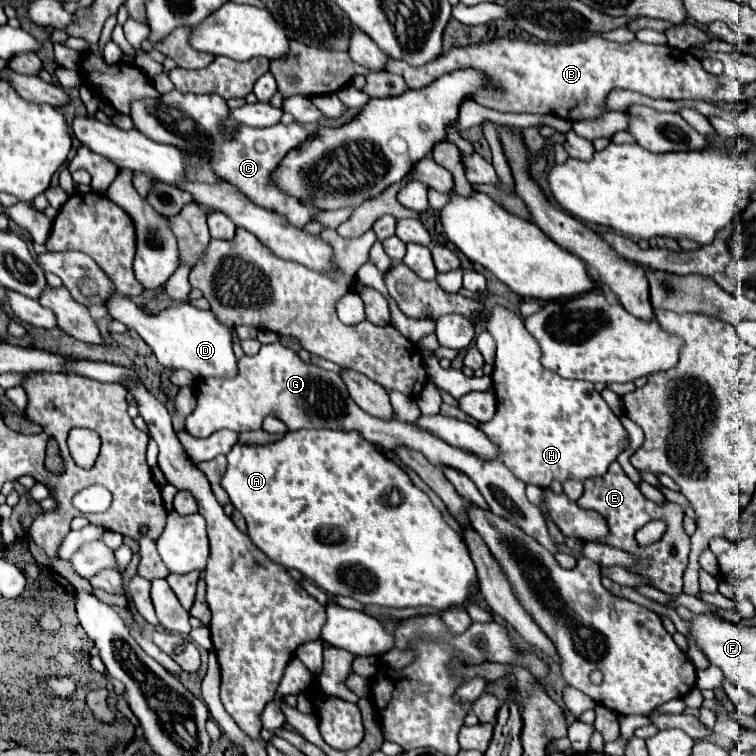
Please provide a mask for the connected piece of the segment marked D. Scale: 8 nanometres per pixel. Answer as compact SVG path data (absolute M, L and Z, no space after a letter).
M114 292L108 296L106 304L112 320L122 322L130 330L138 332L142 340L152 348L158 362L166 368L184 368L194 376L224 376L232 378L236 374L236 356L232 352L230 328L220 324L210 310L198 310L192 304L180 304L160 314L150 314L138 308L130 298Z

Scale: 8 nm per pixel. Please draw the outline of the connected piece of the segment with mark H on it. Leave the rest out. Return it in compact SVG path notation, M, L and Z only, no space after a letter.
M494 306L488 318L488 332L494 336L498 346L492 372L498 408L488 424L480 424L480 430L498 446L504 466L522 482L540 488L548 488L554 480L564 482L568 478L586 480L602 476L618 458L618 454L628 448L628 432L608 408L604 398L594 390L594 384L584 380L566 380L556 372L544 368L540 362L542 350L538 342L524 328L522 320L504 306Z

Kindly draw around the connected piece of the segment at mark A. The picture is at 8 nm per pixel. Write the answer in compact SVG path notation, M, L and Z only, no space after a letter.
M300 430L300 432L288 432L284 438L270 442L270 444L236 444L228 454L228 468L220 480L220 486L226 490L230 502L236 510L242 512L248 536L254 546L258 546L272 562L278 562L286 568L296 568L304 574L304 578L310 578L318 588L326 590L332 596L350 596L362 604L378 604L386 608L408 608L408 606L434 606L438 610L448 610L452 606L460 606L466 602L468 594L472 592L472 584L476 582L476 570L470 560L466 544L460 540L460 536L442 520L442 514L438 508L430 502L430 498L412 484L408 474L398 468L392 460L388 460L382 452L376 450L376 446L358 432L340 432L340 430Z

